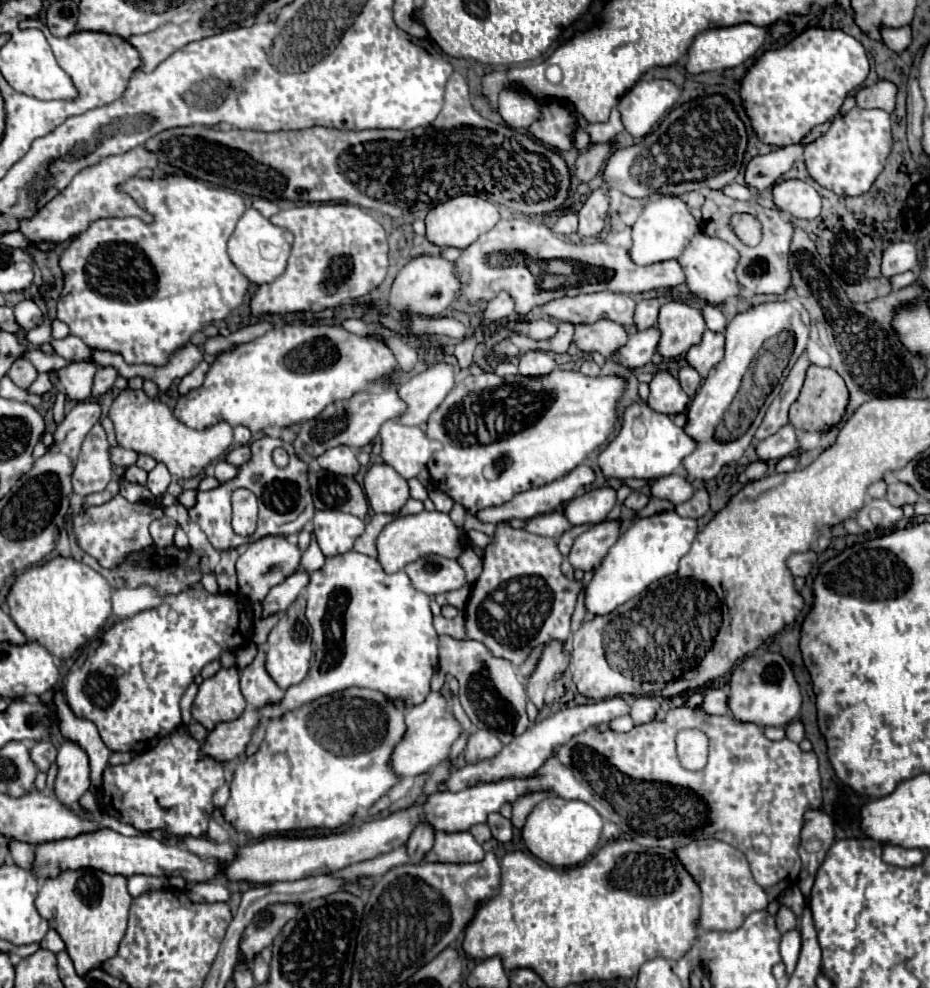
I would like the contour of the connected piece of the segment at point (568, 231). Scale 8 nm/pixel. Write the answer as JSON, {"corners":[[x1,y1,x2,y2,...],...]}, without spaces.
{"corners":[[567,212,563,216,559,216,557,224,553,226,553,232,559,236,571,236,577,232,577,216,575,212]]}

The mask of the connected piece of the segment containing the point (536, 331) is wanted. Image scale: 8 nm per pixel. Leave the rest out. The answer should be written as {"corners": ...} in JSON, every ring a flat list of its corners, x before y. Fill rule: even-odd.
{"corners":[[529,320,529,322,513,322,509,328,529,336,529,338,537,338,537,340,543,340,543,338,551,338,555,332,557,332,557,326,555,322,545,322,545,320]]}

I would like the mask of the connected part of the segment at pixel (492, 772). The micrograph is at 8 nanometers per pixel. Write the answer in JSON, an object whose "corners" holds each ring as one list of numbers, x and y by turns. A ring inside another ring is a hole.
{"corners":[[611,698,611,700,601,700,595,704,559,710,557,714,545,718,543,722,527,728,521,736,517,736,507,746,503,746,503,750,495,758,481,760,477,764,467,764,461,770,453,770,449,780,447,780,447,788,451,792,459,792,459,790,465,790,465,788,479,784,479,782,497,782,497,780,505,780,505,778,537,776,537,772,547,762,547,758,551,758,555,754,555,748,559,748,561,744,569,742,573,736,577,736,577,734,581,734,593,726,599,726,601,722,611,722,613,718,619,718,623,714,629,714,629,704,623,698]]}

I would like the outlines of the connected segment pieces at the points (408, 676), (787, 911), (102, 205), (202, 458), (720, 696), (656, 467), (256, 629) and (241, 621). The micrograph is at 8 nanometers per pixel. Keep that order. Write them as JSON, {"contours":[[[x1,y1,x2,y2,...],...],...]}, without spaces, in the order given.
{"contours":[[[349,550,341,556,329,556,321,570,311,572,307,592,307,620,313,630,313,660,305,680,289,688,281,704,269,704,269,708,251,708,245,710,237,720,221,722,213,732,209,732,207,744,203,744,205,754,217,758,219,762,229,762,245,752,251,734,263,720,281,718,285,712,293,712,303,704,351,686,379,690,389,698,403,698,411,706,421,704,431,692,429,682,438,666,438,636,433,628,433,614,429,608,431,598,425,592,413,588,409,576,403,570,387,574,377,558]],[[781,906,779,912,777,912,777,928,781,934,789,932,789,930,795,930,797,928,797,916,793,914,793,910,789,906]],[[137,146,121,156,107,156,105,160,101,160,95,166,89,166,85,170,81,170,71,184,57,194,45,208,41,208,31,220,23,220,19,230,31,238,31,240,49,240,49,242,67,242,75,236,79,236,85,228,89,228,89,224,93,224,95,220,101,218,127,218,127,216,143,216,145,212,141,212,141,208,137,206,137,202,119,190,119,186,129,180,135,178,137,172,141,168,153,168,157,164,155,154,147,152,143,146]],[[123,390,113,402,109,418,115,426,119,446,163,462,171,476,179,480,189,480,201,474,207,464,219,460,233,444,233,428,227,422,219,422,207,430,191,430,173,416,167,404,145,396,143,390]],[[709,690,705,694,705,702,703,702,703,710,709,714,729,714,729,702,727,702,727,694,723,690]],[[631,404,625,410,621,432,599,454,599,468,611,478,661,478,681,470,681,462,695,450,697,442,667,414,651,410,647,404]],[[269,616,269,618,263,618,263,620,255,622,253,624,253,636,251,636,253,642,261,646,267,640,267,634,271,632,275,624,277,624,277,616]],[[195,584,191,590,177,596,167,596,157,608,139,612,127,620,111,626,95,654,83,654,71,666,65,678,65,698,71,698,71,710,79,718,91,720,111,752,129,752,133,742,145,742,153,738,163,738,171,730,181,726,179,700,193,676,201,668,217,660,225,650,237,650,245,646,245,638,251,634,251,618,247,610,239,604,235,596,229,594,209,594,203,586]]]}

